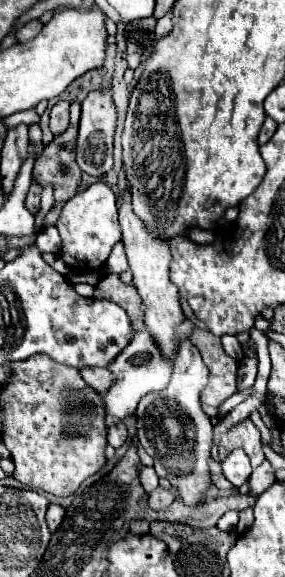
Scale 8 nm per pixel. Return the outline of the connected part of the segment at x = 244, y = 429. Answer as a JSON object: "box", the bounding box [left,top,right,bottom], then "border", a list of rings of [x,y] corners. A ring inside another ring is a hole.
{"box":[230,424,266,468],"border":[[[240,424],[230,432],[232,448],[244,448],[246,454],[252,460],[252,468],[258,468],[266,458],[262,452],[262,442],[260,442],[260,432],[254,424]],[[238,438],[238,440],[234,440]]]}

